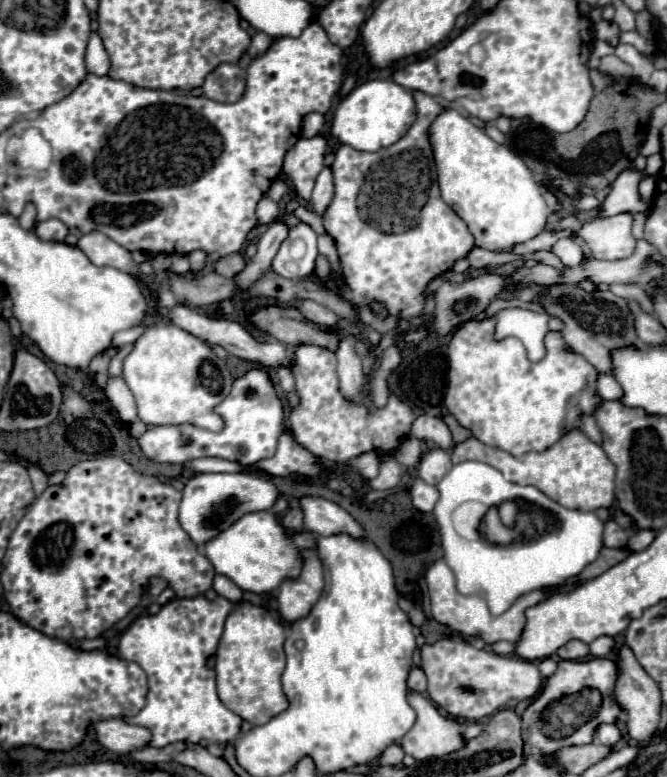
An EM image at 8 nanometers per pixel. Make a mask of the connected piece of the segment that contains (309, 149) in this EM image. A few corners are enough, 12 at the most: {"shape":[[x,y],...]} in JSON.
{"shape":[[301,137],[285,155],[283,173],[303,201],[325,167],[327,139]]}

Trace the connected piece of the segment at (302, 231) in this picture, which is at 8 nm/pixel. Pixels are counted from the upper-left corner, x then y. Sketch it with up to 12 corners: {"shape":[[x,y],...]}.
{"shape":[[297,223],[273,257],[285,279],[313,273],[317,233]]}

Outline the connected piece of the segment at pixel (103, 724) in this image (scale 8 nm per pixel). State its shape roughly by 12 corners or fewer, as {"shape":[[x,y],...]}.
{"shape":[[123,719],[99,721],[97,739],[115,753],[143,749],[151,731]]}

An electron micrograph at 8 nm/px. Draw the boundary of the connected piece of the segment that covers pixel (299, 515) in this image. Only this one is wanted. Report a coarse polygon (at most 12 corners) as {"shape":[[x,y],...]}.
{"shape":[[299,507],[283,515],[287,531],[303,531],[303,511]]}

